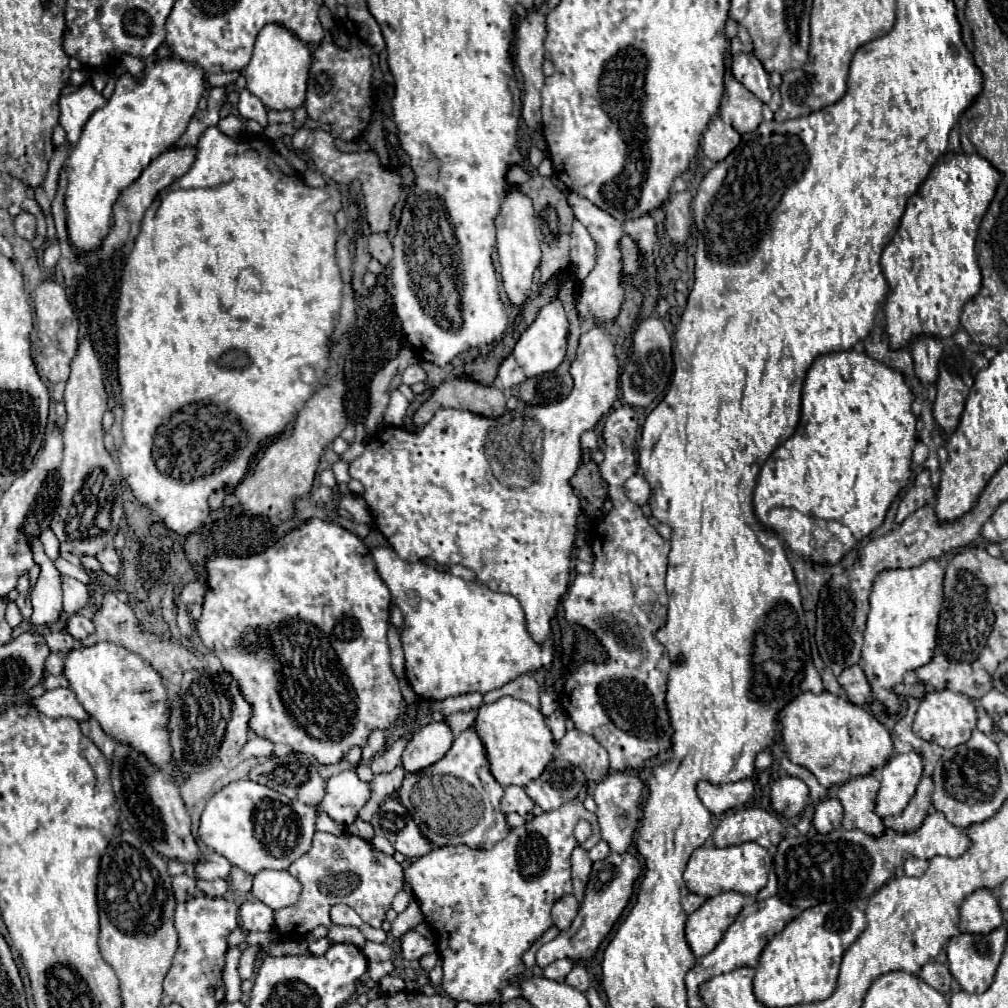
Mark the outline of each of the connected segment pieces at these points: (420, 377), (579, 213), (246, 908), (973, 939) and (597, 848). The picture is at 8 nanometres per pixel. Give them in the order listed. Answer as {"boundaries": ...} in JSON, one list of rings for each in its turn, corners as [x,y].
{"boundaries":[[[[415,362],[413,366],[409,366],[409,368],[401,374],[401,380],[403,380],[407,386],[413,386],[415,382],[423,382],[425,378],[427,378],[427,374],[425,374],[425,370],[421,368],[419,362]]],[[[565,192],[565,200],[569,202],[569,206],[573,208],[575,218],[589,230],[591,238],[597,244],[597,266],[595,270],[581,282],[581,294],[579,294],[579,302],[577,302],[577,310],[579,314],[587,320],[587,322],[597,322],[597,324],[607,324],[611,320],[617,318],[619,308],[623,304],[625,292],[623,292],[623,284],[621,284],[621,250],[619,250],[619,238],[623,234],[621,230],[621,222],[615,220],[611,214],[603,212],[601,208],[597,208],[593,202],[589,202],[587,198],[577,196],[575,192]]],[[[259,900],[245,902],[239,910],[241,914],[241,926],[245,930],[259,930],[259,932],[271,932],[273,930],[273,910],[265,906]]],[[[1005,926],[993,930],[991,934],[959,934],[959,936],[951,938],[951,942],[947,946],[951,976],[967,992],[983,992],[983,990],[987,990],[987,986],[991,986],[995,970],[997,970],[997,966],[1001,962],[1005,942],[1007,942],[1007,928]]],[[[597,842],[591,850],[589,850],[589,858],[595,862],[595,860],[603,860],[603,858],[607,858],[611,854],[611,850],[609,850],[609,846],[607,846],[607,842]]]]}

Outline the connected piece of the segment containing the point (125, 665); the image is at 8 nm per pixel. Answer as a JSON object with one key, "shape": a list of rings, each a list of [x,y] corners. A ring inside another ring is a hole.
{"shape":[[[111,642],[71,648],[63,660],[63,676],[69,680],[69,688],[87,714],[93,716],[111,738],[133,746],[143,752],[151,764],[171,774],[175,762],[171,758],[167,732],[167,688],[161,674],[139,654]]]}

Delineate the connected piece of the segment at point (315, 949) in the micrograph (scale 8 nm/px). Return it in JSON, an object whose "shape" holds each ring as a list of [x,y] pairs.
{"shape":[[[307,936],[307,940],[305,940],[305,944],[307,944],[307,948],[311,950],[311,954],[315,954],[315,956],[323,956],[325,952],[327,952],[327,948],[329,948],[329,940],[327,938],[321,938],[321,940],[313,940],[311,936]]]}

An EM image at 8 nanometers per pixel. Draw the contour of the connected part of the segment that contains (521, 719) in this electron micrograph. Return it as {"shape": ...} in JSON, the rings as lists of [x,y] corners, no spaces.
{"shape":[[[505,696],[493,704],[481,706],[475,720],[475,730],[487,748],[491,774],[501,786],[527,786],[539,778],[545,766],[553,760],[555,742],[545,724],[545,716],[523,700]]]}

